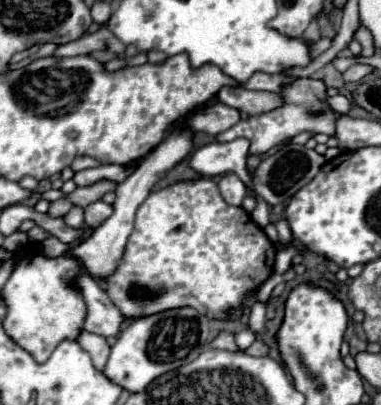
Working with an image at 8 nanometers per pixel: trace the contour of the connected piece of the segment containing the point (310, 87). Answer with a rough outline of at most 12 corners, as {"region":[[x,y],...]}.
{"region":[[299,77],[279,91],[283,105],[241,119],[217,135],[245,137],[249,155],[301,131],[335,135],[341,113],[319,79]]}

